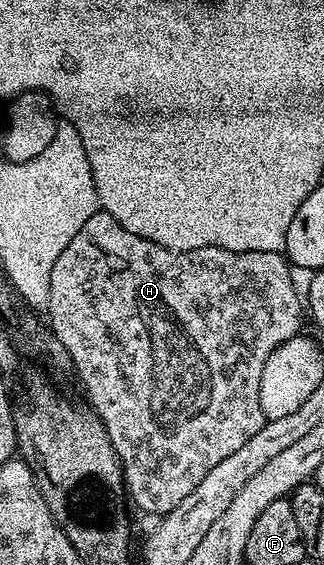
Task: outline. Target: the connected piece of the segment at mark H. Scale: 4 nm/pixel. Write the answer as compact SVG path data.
M99 212L82 225L78 234L63 249L54 263L50 277L49 302L46 307L46 318L56 339L66 348L72 361L71 369L76 370L84 390L88 393L87 401L102 420L106 432L110 436L116 455L120 458L120 467L124 469L126 494L131 505L145 514L168 514L198 484L210 468L222 464L226 456L231 456L255 436L264 427L265 416L260 403L260 385L262 384L262 368L266 368L266 360L274 348L286 344L286 340L297 337L300 330L300 306L302 310L302 294L296 291L294 273L287 257L281 252L230 252L226 248L211 246L197 250L171 250L162 248L162 244L154 244L142 236L134 236L134 232L126 232L114 216Z

